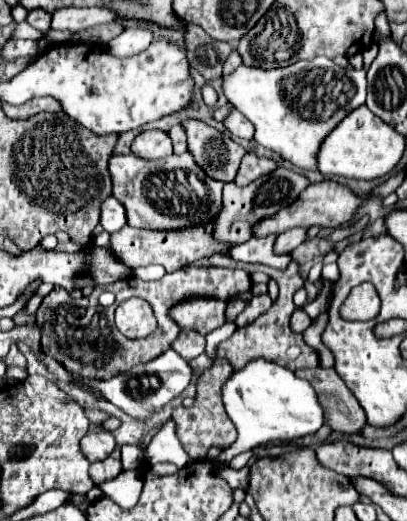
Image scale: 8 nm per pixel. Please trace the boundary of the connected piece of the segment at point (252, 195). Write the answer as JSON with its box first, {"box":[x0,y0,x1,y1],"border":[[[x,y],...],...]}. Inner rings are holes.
{"box":[213,167,309,245],"border":[[[277,167],[273,173],[261,177],[245,187],[239,187],[235,183],[225,183],[225,187],[223,187],[225,207],[219,215],[219,219],[215,221],[213,239],[217,239],[219,243],[229,243],[229,245],[245,243],[247,239],[251,239],[251,235],[249,235],[251,223],[257,223],[257,219],[273,215],[281,207],[287,207],[289,203],[293,203],[307,185],[309,185],[309,181],[303,175],[289,171],[289,169],[283,169],[283,167]]]}

